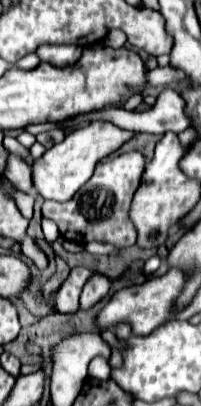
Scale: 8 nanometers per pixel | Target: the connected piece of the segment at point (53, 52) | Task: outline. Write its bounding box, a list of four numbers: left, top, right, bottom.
[38,45,80,65]

